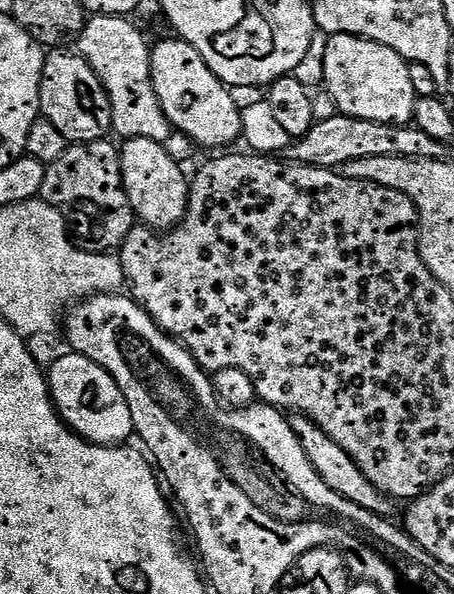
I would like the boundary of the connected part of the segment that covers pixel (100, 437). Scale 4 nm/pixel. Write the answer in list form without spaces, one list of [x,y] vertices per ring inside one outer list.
[[[66,353],[46,372],[47,389],[51,392],[51,401],[63,422],[91,443],[99,443],[103,447],[123,445],[132,438],[135,426],[133,413],[129,413],[129,401],[125,401],[125,393],[113,381],[113,377],[101,365],[89,361],[89,357]]]

